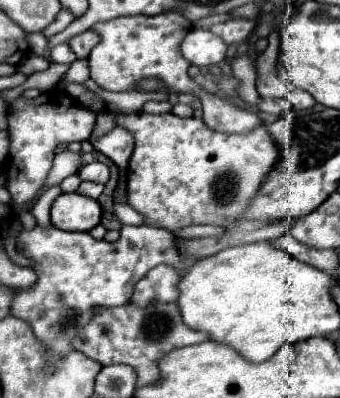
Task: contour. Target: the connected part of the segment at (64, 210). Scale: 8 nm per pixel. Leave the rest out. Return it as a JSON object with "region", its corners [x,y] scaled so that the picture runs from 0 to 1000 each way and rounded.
{"region":[[[176,487],[147,533],[147,553],[165,573],[218,568],[218,573],[182,573],[218,583],[271,578],[276,568],[294,563],[294,543],[300,543],[294,513],[235,487]]]}

